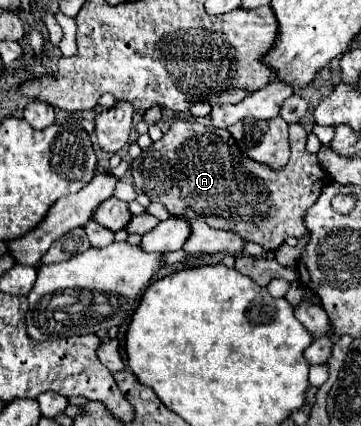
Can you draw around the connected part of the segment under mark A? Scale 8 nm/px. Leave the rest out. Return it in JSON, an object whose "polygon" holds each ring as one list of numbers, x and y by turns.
{"polygon":[[177,121,169,127,163,139,155,141,147,147,141,157,133,159,131,173,135,179,135,189,145,193,151,201,163,203,171,215,181,215,187,219,201,219,215,229,227,229,241,235,245,241,255,241,269,251,275,251,287,237,303,237,307,227,303,225,305,211,315,205,321,189,331,183,331,177,321,167,317,153,309,153,305,149,307,131,303,123,289,125,291,139,291,159,283,169,267,169,267,165,259,165,259,161,251,161,243,157,239,145,235,145,231,133,227,129,211,129,201,123]]}

